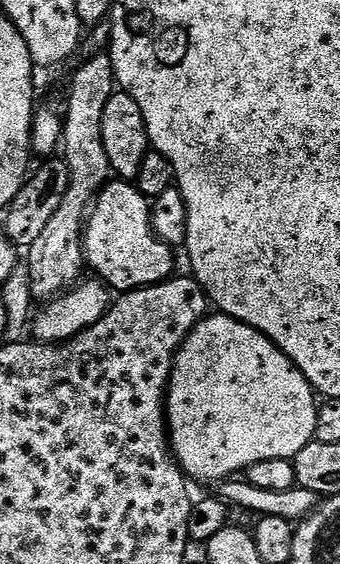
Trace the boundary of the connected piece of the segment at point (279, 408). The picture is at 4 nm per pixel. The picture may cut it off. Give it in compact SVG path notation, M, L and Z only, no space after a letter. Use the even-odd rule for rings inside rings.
M219 313L209 314L207 317L200 320L196 324L189 335L184 339L180 350L176 352L176 358L172 364L172 375L168 380L166 390L166 434L170 444L171 454L174 456L175 462L180 464L180 470L184 472L189 480L197 479L200 483L213 483L219 485L225 481L231 480L239 473L247 472L250 465L258 465L258 461L274 461L280 456L291 457L298 450L298 443L288 439L284 443L284 447L280 444L280 431L288 431L292 427L292 410L296 407L296 402L300 399L299 387L302 389L308 387L306 377L299 371L289 359L277 349L267 337L256 331L253 327L245 323L239 323L236 319L229 318L228 315Z

